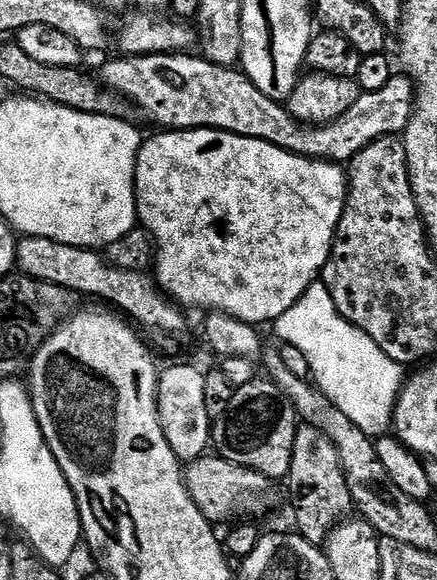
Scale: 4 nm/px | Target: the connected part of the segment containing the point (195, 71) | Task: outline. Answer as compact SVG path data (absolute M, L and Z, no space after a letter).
M194 53L121 58L103 65L101 82L127 104L135 103L152 122L159 123L159 128L191 131L193 127L211 127L231 131L268 141L285 151L307 155L309 159L325 159L339 165L349 164L372 141L405 131L414 108L413 83L405 77L393 77L379 92L359 94L356 105L336 117L336 121L321 125L300 123L283 104L272 101L272 97L264 97L250 78L234 67L209 63Z

